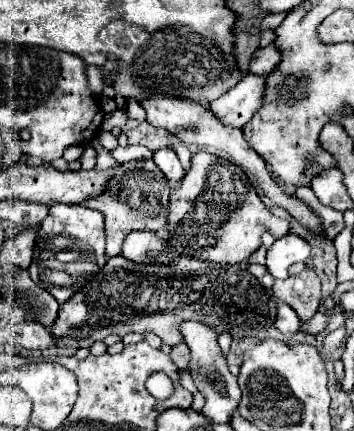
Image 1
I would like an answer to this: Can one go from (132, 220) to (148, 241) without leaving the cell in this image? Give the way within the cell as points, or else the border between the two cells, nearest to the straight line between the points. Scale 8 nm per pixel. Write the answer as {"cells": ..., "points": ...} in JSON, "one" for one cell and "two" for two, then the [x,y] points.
{"cells":"two","points":[[121,255],[122,244],[124,243],[125,237],[130,232],[150,231],[162,234]]}

